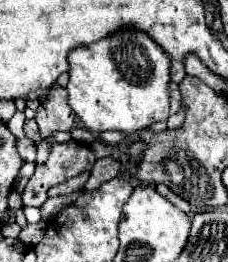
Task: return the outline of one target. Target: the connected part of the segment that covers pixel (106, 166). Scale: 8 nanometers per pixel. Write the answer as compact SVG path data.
M112 157L98 159L98 161L94 163L94 169L92 169L90 179L88 179L88 183L84 185L84 189L86 189L86 191L92 191L92 189L96 189L98 185L106 183L108 179L114 179L118 173L120 173L120 163L118 163L116 159L112 159Z

